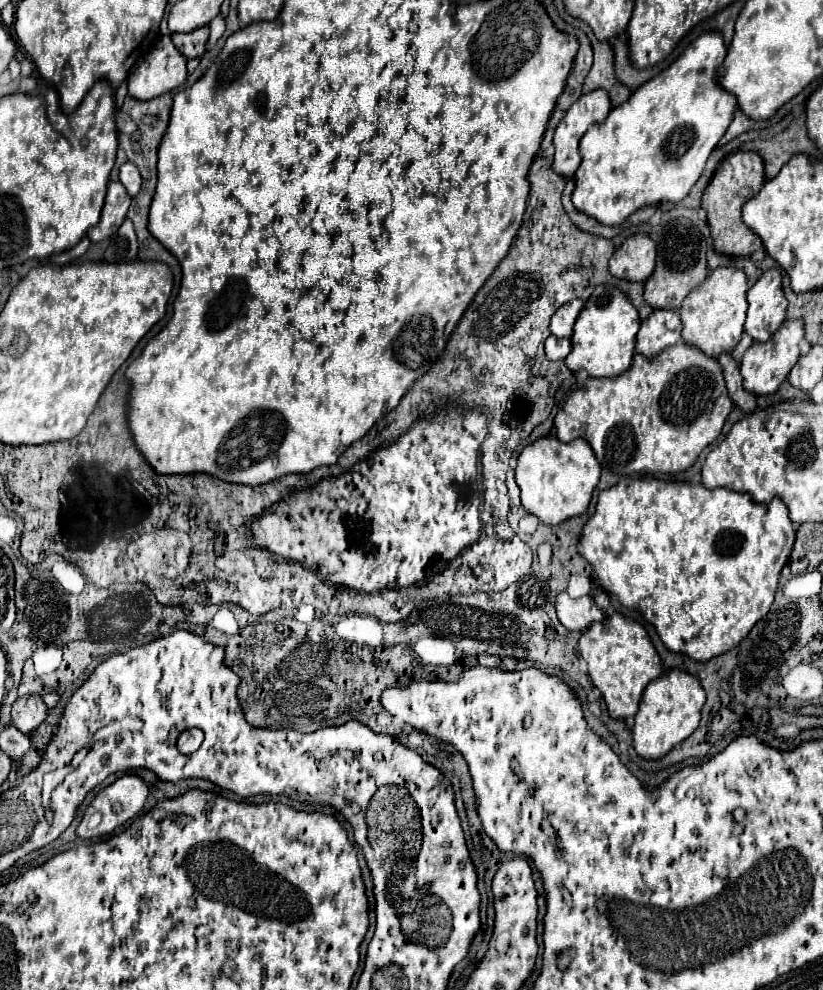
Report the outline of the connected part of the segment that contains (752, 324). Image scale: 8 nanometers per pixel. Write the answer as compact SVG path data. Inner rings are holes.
M777 269L765 271L755 285L747 291L747 321L745 333L753 337L753 341L767 341L785 321L787 299L781 287L781 273Z

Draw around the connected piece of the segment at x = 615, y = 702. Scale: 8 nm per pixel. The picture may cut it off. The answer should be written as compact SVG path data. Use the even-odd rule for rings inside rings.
M619 613L589 625L587 631L583 631L579 637L577 651L579 657L587 663L587 673L601 691L613 719L633 717L639 711L639 701L645 687L661 675L661 659L651 645L643 625Z

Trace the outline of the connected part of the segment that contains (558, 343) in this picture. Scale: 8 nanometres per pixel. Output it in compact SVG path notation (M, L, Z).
M553 335L547 337L545 341L545 355L549 361L559 361L565 359L571 351L571 341L569 339L557 339Z

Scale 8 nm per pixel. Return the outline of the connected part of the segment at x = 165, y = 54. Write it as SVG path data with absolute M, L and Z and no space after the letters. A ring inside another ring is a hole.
M161 37L153 47L153 51L145 57L145 61L141 61L129 73L129 95L141 101L149 101L181 87L185 79L187 79L187 59L175 49L175 45L171 43L171 37Z

